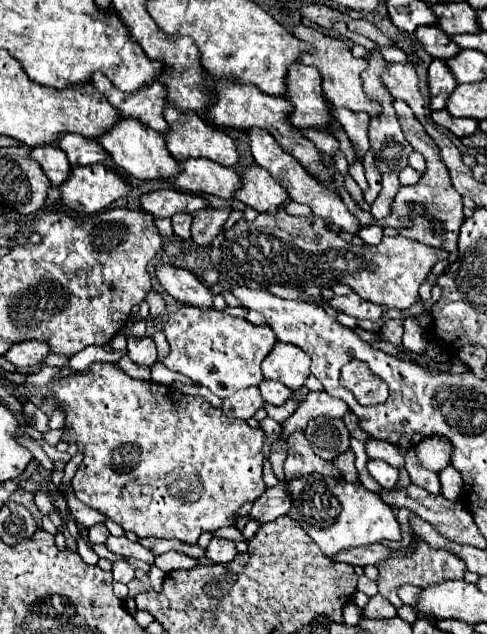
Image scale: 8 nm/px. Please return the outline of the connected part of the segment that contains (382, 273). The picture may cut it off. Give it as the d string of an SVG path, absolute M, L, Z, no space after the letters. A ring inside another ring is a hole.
M279 207L277 213L259 213L253 223L239 219L231 229L223 229L211 245L207 245L207 255L211 265L231 283L235 285L245 285L253 289L265 289L273 295L285 297L285 299L299 299L305 303L317 303L321 299L321 289L323 287L333 287L335 283L349 285L359 297L385 305L389 309L409 309L411 305L417 303L417 289L431 271L431 267L439 259L447 259L447 253L443 249L435 249L411 239L405 239L401 235L397 237L383 237L383 241L373 247L373 245L353 245L343 241L337 233L329 229L325 219L313 217L315 221L305 217L293 217L285 211L285 207Z

